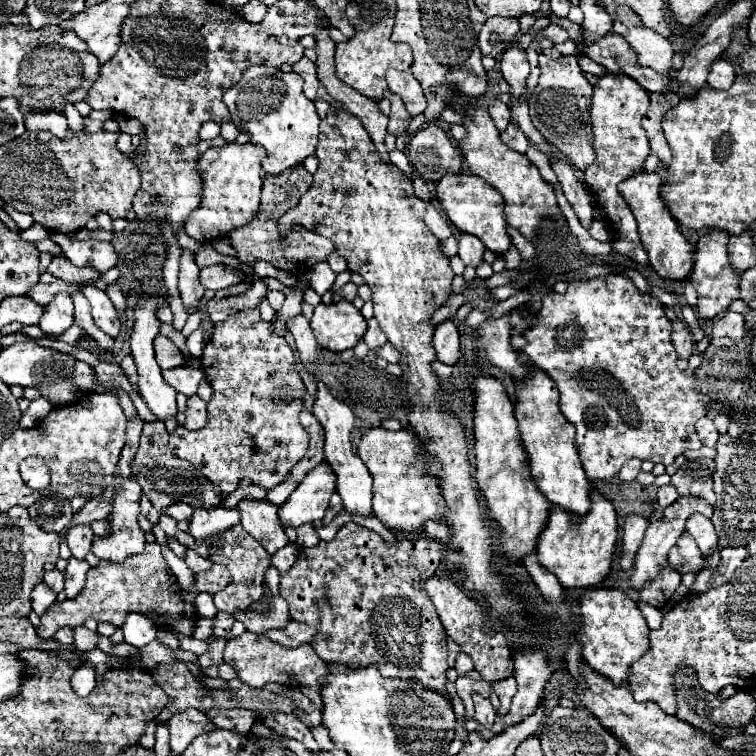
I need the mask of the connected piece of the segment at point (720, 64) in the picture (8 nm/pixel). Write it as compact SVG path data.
M716 59L710 65L710 75L708 75L708 85L714 89L730 89L730 85L734 83L736 71L732 67L732 63L724 61L724 59Z

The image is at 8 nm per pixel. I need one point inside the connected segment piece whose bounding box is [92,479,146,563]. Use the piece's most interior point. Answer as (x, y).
(126, 538)

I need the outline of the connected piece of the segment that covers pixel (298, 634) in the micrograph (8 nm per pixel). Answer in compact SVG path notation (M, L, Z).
M288 621L284 629L270 629L264 635L270 637L272 641L282 643L282 645L298 647L302 643L310 643L312 637L314 637L314 633L316 633L314 627L308 627L308 625L298 623L298 621Z

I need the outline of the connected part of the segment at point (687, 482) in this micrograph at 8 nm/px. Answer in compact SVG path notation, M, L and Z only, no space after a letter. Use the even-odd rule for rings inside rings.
M696 459L696 461L686 461L674 475L672 475L672 485L678 489L680 495L694 495L706 499L710 505L716 505L716 495L714 495L714 459Z

